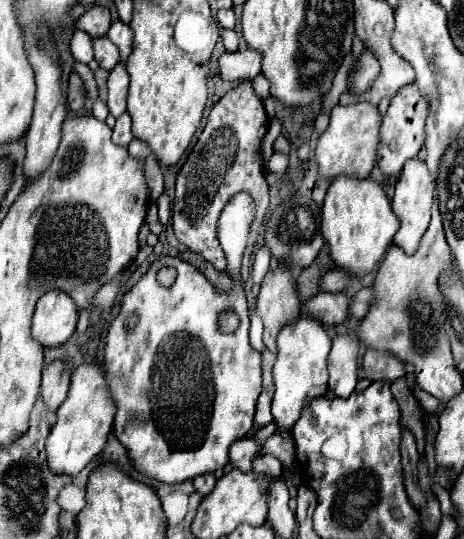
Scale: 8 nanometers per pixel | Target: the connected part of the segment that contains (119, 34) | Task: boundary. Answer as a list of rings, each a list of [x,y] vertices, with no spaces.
[[[114,22],[106,34],[120,50],[120,62],[126,62],[126,58],[130,56],[132,52],[132,30],[130,26],[126,26],[124,22]]]

